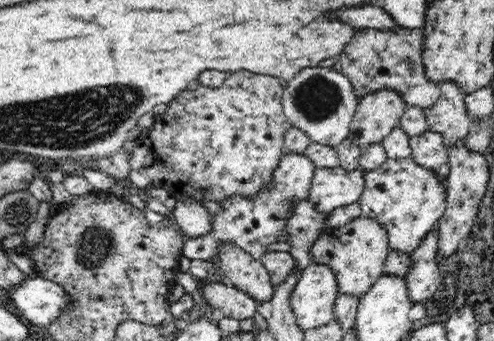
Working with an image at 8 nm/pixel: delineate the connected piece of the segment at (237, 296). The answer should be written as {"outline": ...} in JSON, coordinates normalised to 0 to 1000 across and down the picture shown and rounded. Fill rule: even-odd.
{"outline":[[[413,827],[405,833],[403,871],[431,903],[447,909],[457,933],[478,938],[514,935],[528,886],[500,868],[478,839],[460,839],[447,827]]]}

